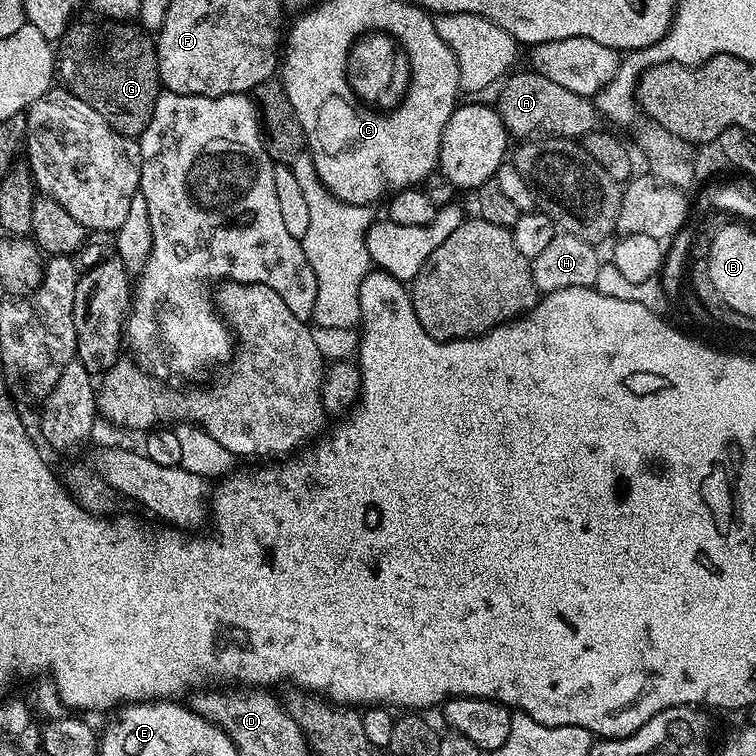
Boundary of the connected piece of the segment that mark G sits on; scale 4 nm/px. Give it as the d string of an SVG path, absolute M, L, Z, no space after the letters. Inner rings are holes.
M96 18L93 24L73 23L58 41L58 80L86 106L98 110L115 132L139 138L152 121L162 85L156 41L128 22Z

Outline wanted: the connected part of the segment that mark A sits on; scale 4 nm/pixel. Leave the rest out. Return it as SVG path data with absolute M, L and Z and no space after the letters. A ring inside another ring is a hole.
M531 70L517 71L503 81L498 111L509 137L532 138L545 128L545 133L556 138L582 138L597 127L598 108L589 97L579 96L558 82L550 82L542 74ZM517 75L517 76L516 76Z

